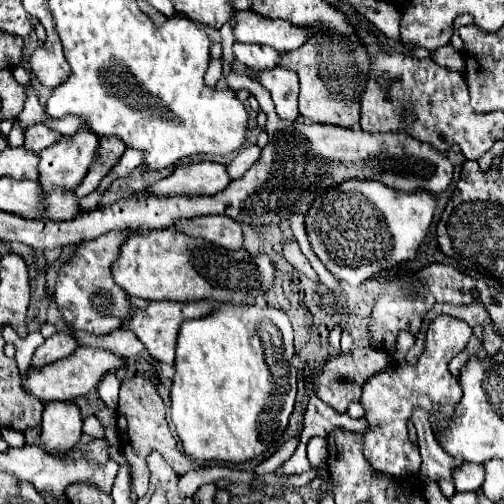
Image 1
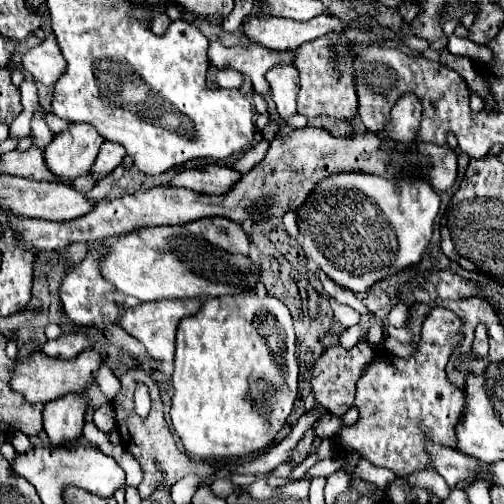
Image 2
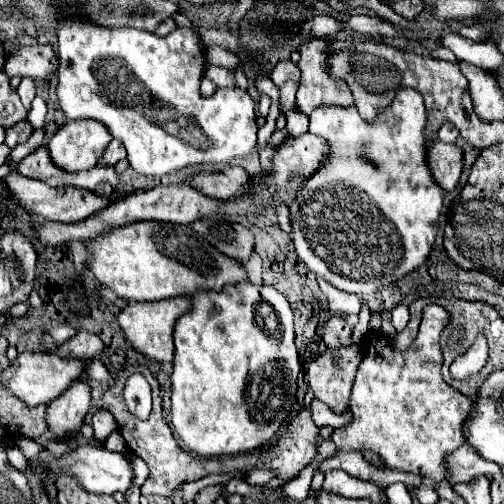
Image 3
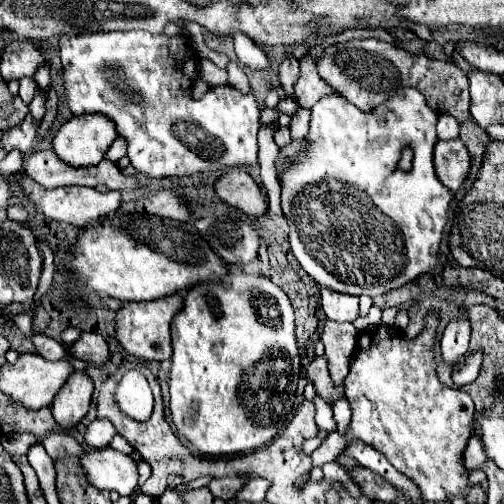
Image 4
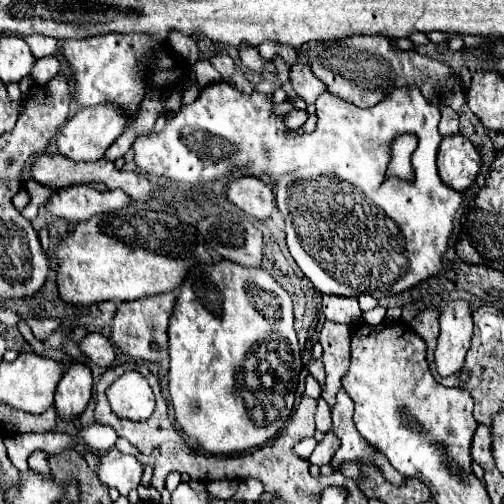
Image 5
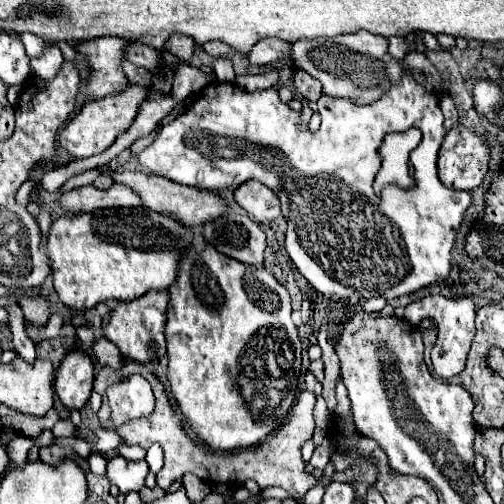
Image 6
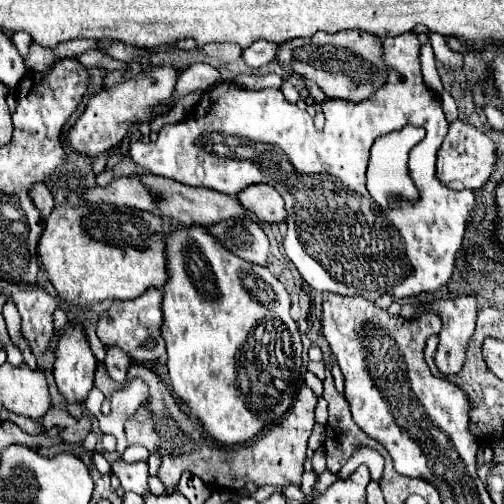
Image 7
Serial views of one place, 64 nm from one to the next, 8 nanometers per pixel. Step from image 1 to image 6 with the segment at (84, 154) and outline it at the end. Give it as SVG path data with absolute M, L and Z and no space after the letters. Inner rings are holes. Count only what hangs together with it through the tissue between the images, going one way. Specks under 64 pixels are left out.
M128 86L126 92L118 94L118 96L106 96L104 100L98 100L98 102L86 102L84 108L68 122L68 126L60 132L58 136L58 144L74 158L90 158L90 156L96 156L96 154L102 154L108 146L114 144L114 140L126 132L134 118L136 118L136 112L144 100L144 96L148 94L146 88L142 86Z

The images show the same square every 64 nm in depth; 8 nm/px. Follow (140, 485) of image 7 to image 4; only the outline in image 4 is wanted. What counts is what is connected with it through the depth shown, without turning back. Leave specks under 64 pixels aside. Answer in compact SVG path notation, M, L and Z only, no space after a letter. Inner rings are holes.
M86 450L80 456L80 466L86 480L98 490L116 490L120 496L130 496L138 486L136 462L118 450Z

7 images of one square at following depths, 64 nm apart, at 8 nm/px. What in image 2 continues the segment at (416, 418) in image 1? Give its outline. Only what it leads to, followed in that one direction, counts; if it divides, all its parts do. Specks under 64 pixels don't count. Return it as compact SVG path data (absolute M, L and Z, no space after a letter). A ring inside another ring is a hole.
M426 440L424 450L432 456L432 470L438 472L450 488L454 488L460 480L472 482L473 471L489 471L489 464L480 464L470 456L464 456L448 446L434 444L432 440Z

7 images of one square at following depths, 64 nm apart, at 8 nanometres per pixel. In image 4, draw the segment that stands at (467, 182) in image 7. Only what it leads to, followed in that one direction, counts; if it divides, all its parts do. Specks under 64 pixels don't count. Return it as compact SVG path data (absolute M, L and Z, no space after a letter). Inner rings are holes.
M438 140L434 146L434 170L438 180L456 192L470 170L470 154L462 140Z

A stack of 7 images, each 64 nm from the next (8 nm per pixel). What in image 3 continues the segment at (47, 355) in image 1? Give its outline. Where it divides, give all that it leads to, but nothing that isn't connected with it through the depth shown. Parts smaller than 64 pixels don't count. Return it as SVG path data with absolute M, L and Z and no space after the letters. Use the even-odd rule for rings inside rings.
M76 332L76 336L72 336L70 340L66 340L64 344L58 344L52 352L62 356L62 358L94 358L96 354L102 352L102 340L90 332Z

